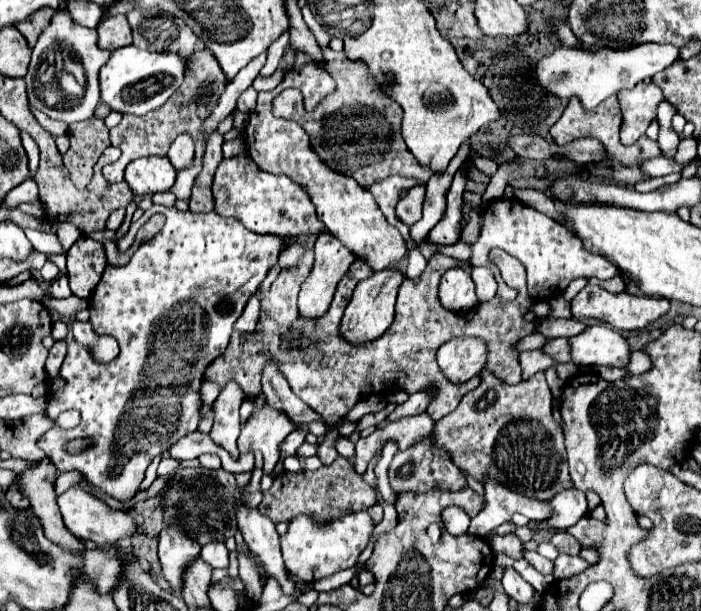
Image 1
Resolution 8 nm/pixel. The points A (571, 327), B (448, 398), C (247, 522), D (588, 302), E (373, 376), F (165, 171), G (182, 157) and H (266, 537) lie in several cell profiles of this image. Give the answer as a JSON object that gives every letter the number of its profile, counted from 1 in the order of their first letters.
{"A":1,"B":2,"C":3,"D":4,"E":2,"F":5,"G":6,"H":3}

